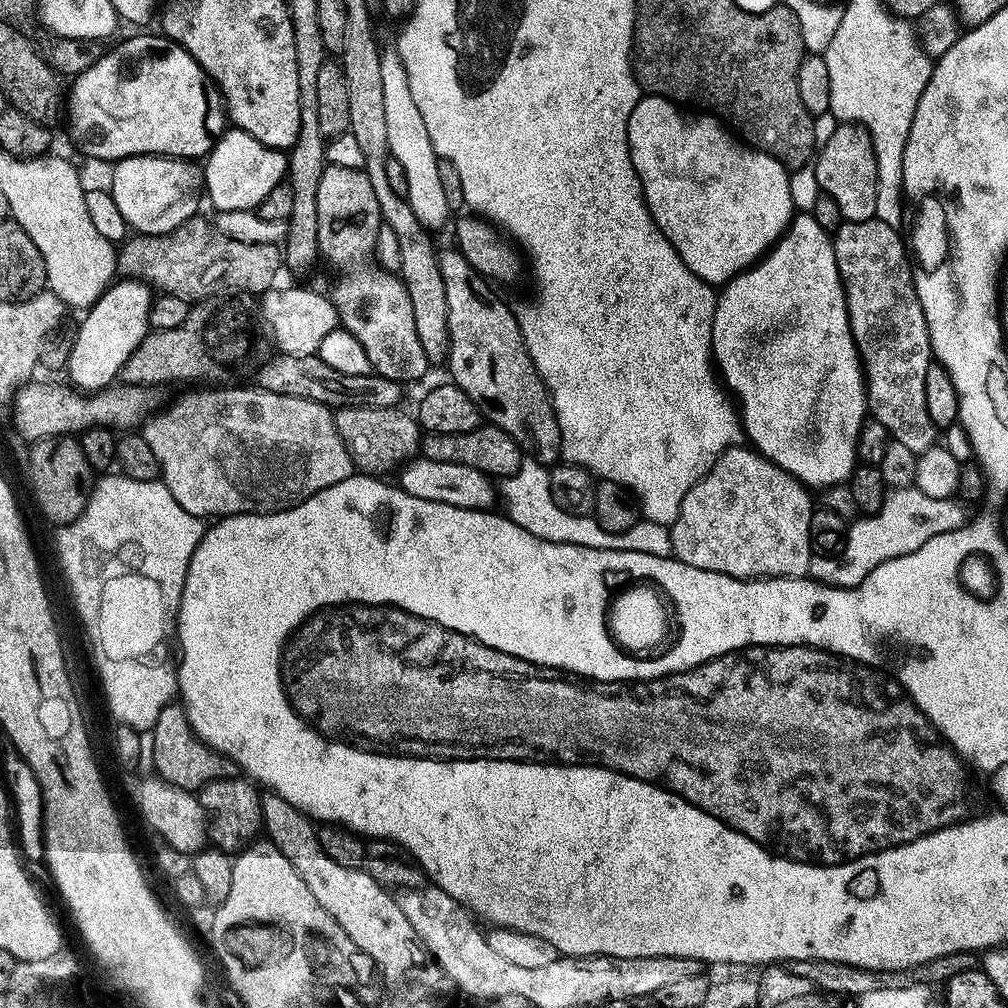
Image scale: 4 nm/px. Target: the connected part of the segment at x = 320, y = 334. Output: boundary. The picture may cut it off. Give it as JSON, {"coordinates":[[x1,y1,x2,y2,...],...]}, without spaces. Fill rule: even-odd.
{"coordinates":[[273,286,268,289,267,292,263,293,262,299,258,304,258,311,262,317,263,323,266,325,267,331,270,333,272,331,272,336,276,339,276,344,281,353,285,356,314,356,317,355,320,351,320,347,322,346,322,338,326,338,326,334,330,334,335,328,338,326,338,317,336,314,336,307,332,305,331,299,327,295,324,296,320,292,315,292,312,288,280,288,281,286]]}

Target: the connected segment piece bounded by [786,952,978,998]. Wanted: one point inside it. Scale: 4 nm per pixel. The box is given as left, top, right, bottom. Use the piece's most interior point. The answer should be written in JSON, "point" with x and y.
{"point":[838,978]}

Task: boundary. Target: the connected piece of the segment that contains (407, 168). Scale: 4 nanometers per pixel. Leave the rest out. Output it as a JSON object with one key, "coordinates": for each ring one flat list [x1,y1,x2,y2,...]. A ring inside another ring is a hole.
{"coordinates":[[381,51,382,62,382,99,386,109,386,142,388,155,398,158,398,162,406,173,406,197,410,210,429,230,440,228,448,220,448,192,444,189,444,176,440,173,442,161,436,155,430,142,430,134,426,131,426,122,418,105,410,94,410,78,406,78,406,66,402,66,399,51]]}

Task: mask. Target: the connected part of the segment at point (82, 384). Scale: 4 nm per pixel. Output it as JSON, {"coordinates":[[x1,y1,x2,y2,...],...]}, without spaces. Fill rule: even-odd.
{"coordinates":[[120,278,105,289,95,304,83,313,84,321,81,322,80,329,76,332,76,341,73,342,72,349,68,352,69,378,67,377,67,379,77,389,83,390,85,393,99,392,100,389,109,387,119,377,126,358,130,358,130,354,134,354,134,350,140,345,142,338,147,336,150,331,148,319,152,313,153,299,153,289,143,284,141,280]]}

